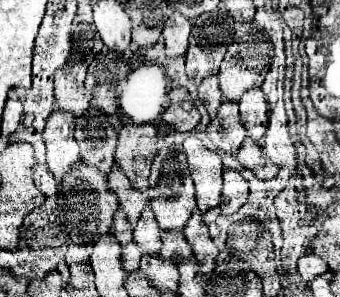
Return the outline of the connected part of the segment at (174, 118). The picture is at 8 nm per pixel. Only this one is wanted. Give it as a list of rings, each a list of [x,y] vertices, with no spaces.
[[[173,88],[169,98],[171,98],[171,104],[163,112],[163,120],[167,124],[175,126],[175,130],[179,130],[179,132],[191,132],[199,124],[201,114],[195,108],[195,104],[191,102],[187,90],[185,88]]]

